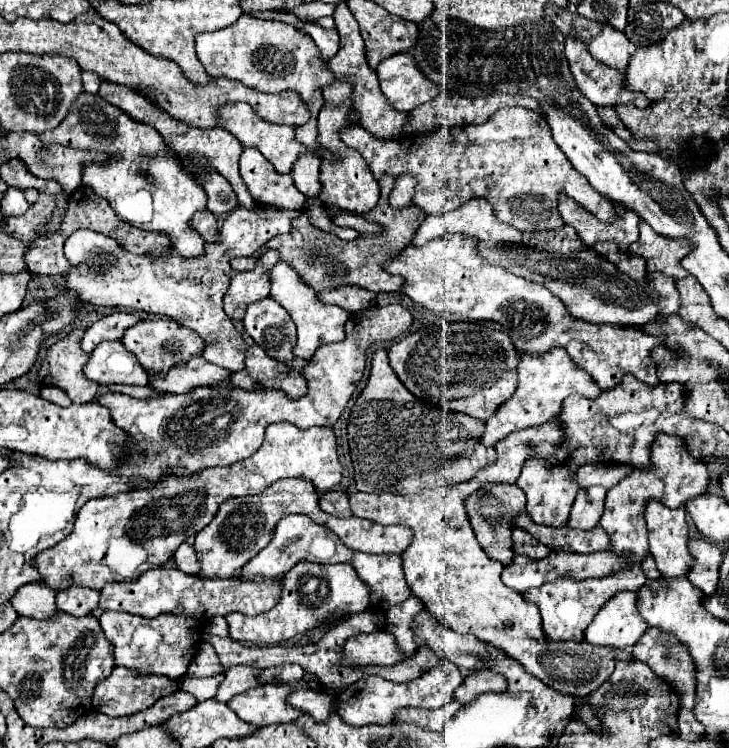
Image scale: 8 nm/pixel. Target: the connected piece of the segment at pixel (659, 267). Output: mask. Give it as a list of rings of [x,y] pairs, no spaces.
[[[640,221],[640,237],[632,243],[630,251],[646,259],[648,271],[664,271],[670,277],[682,279],[690,273],[680,265],[680,261],[692,251],[688,239],[670,239],[658,235],[646,221]]]

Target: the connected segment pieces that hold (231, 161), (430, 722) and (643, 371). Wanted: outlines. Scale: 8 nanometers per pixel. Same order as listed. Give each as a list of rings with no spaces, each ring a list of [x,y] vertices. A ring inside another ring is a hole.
[[[102,81],[98,95],[100,95],[102,99],[106,99],[108,103],[120,107],[124,113],[130,113],[132,119],[136,119],[136,121],[140,121],[140,123],[146,123],[146,125],[152,125],[152,127],[164,137],[164,143],[166,143],[172,151],[176,151],[180,157],[186,157],[188,153],[202,153],[202,155],[210,161],[210,165],[212,165],[222,177],[226,177],[226,179],[230,181],[230,185],[234,187],[234,191],[236,191],[236,195],[238,195],[238,205],[242,205],[242,207],[254,207],[256,201],[254,201],[254,199],[250,197],[250,193],[246,191],[246,185],[242,183],[242,177],[240,177],[240,173],[238,173],[238,159],[240,159],[240,155],[242,155],[242,145],[240,145],[240,141],[238,141],[230,131],[220,129],[220,127],[216,127],[216,129],[196,129],[196,127],[190,127],[190,125],[186,125],[186,123],[182,123],[182,121],[178,121],[178,119],[166,115],[166,111],[162,111],[158,105],[154,105],[152,101],[148,101],[146,97],[142,97],[140,93],[132,91],[132,89],[126,87],[126,85]]]
[[[452,699],[450,703],[446,703],[440,709],[400,709],[400,711],[396,711],[396,721],[416,723],[418,727],[424,727],[430,731],[440,731],[444,727],[444,723],[450,721],[460,707],[462,705]]]
[[[448,233],[422,247],[406,245],[398,257],[388,259],[382,267],[388,273],[404,277],[402,293],[414,303],[436,313],[454,313],[464,319],[500,323],[520,351],[546,353],[552,345],[566,345],[574,363],[588,371],[602,391],[614,389],[626,373],[632,373],[638,381],[648,385],[660,383],[656,361],[652,359],[652,349],[662,345],[660,337],[646,335],[642,327],[594,325],[574,319],[568,307],[540,283],[516,277],[508,269],[482,259],[476,251],[476,239],[470,235]]]

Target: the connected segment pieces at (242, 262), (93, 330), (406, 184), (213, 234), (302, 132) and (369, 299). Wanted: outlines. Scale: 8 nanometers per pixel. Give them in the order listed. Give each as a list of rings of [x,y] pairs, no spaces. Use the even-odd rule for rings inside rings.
[[[262,246],[254,255],[252,255],[252,257],[238,257],[238,259],[232,259],[230,265],[232,265],[234,271],[248,271],[248,269],[252,269],[252,267],[256,265],[256,261],[258,261],[258,259],[260,259],[268,250],[268,247]]]
[[[112,313],[112,315],[106,315],[106,317],[94,321],[86,329],[86,333],[84,333],[82,341],[80,341],[80,347],[82,347],[82,351],[92,353],[96,349],[96,345],[100,345],[102,341],[122,339],[124,331],[128,327],[132,327],[134,323],[138,323],[138,321],[140,319],[136,315],[132,315],[132,313]]]
[[[400,175],[390,195],[394,195],[394,207],[410,207],[414,195],[414,179],[410,179],[410,175]]]
[[[202,209],[198,211],[190,223],[188,223],[190,229],[194,229],[196,233],[202,235],[202,239],[206,243],[218,243],[218,227],[216,227],[216,217],[208,211],[208,209]]]
[[[318,119],[316,121],[308,121],[306,125],[302,127],[296,127],[296,139],[306,145],[310,151],[316,151],[318,149],[318,143],[316,143],[316,135],[318,135]]]
[[[350,285],[338,287],[336,291],[322,291],[322,293],[318,293],[318,297],[320,297],[320,301],[344,307],[350,313],[370,309],[376,305],[376,293],[360,289],[360,287],[350,287]]]

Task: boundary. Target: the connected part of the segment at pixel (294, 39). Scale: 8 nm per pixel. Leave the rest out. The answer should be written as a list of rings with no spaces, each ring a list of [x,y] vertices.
[[[242,15],[234,25],[214,33],[196,35],[196,53],[212,77],[230,77],[262,93],[282,93],[286,89],[300,93],[312,115],[318,115],[324,107],[322,89],[334,81],[310,35],[288,23],[264,21],[250,15]]]

